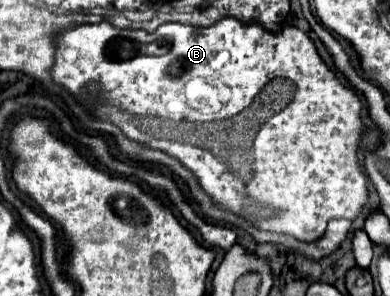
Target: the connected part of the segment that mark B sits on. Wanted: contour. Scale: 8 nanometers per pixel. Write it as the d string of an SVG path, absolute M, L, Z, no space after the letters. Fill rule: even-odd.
M226 17L226 19L222 19L222 21L218 21L216 25L212 25L212 27L206 27L206 29L202 29L202 27L190 27L190 25L180 25L180 23L164 23L164 25L160 25L154 33L146 33L146 31L126 31L126 29L116 29L116 27L112 27L108 21L102 21L102 23L98 23L98 25L80 25L80 27L74 27L74 29L68 29L68 31L62 31L58 37L56 37L56 43L58 43L58 51L56 51L56 63L54 63L54 69L52 69L52 77L54 77L54 81L56 83L60 83L60 85L64 85L80 103L88 103L88 105L92 105L92 103L98 103L98 107L96 107L96 115L100 117L100 119L110 119L112 123L116 123L122 131L124 131L124 135L126 137L130 137L130 139L134 139L134 141L138 141L138 143L146 143L148 147L152 147L152 149L162 149L162 151L166 151L166 153L170 153L172 157L176 157L176 159L180 159L180 163L184 163L196 177L198 177L198 181L200 181L200 185L202 185L202 189L218 203L218 205L222 205L224 209L230 209L230 211L234 211L234 213L238 213L238 215L244 215L244 217L252 217L252 219L256 219L254 223L260 227L260 229L266 229L266 231L276 231L276 233L288 233L288 235L292 235L292 237L296 237L296 239L300 239L300 241L314 241L314 239L318 239L318 237L322 237L324 235L324 229L326 229L326 225L328 225L328 221L330 219L340 219L340 217L344 217L344 219L354 219L358 213L360 213L360 209L364 207L364 203L368 201L368 195L360 195L360 187L366 187L366 175L364 175L364 171L362 171L362 167L358 165L358 157L356 157L356 149L358 149L358 141L360 141L360 137L362 137L362 121L360 121L360 109L362 109L362 105L360 105L360 101L358 101L358 97L356 97L356 93L350 89L350 87L344 87L340 81L338 81L338 77L336 77L336 73L320 59L320 55L316 53L316 47L312 45L312 41L308 39L308 35L304 35L300 29L296 29L296 27L290 27L290 25L286 25L284 29L282 29L282 33L278 33L278 35L272 35L272 33L268 33L268 31L264 31L260 25L242 25L240 21L236 21L236 19L232 19L232 17ZM248 111L280 111L280 113L276 113L276 115L272 115L266 123L262 123L262 125L258 125L258 119L256 119L256 123L252 125L252 117L248 117L246 113ZM252 127L260 127L256 133L252 133Z

